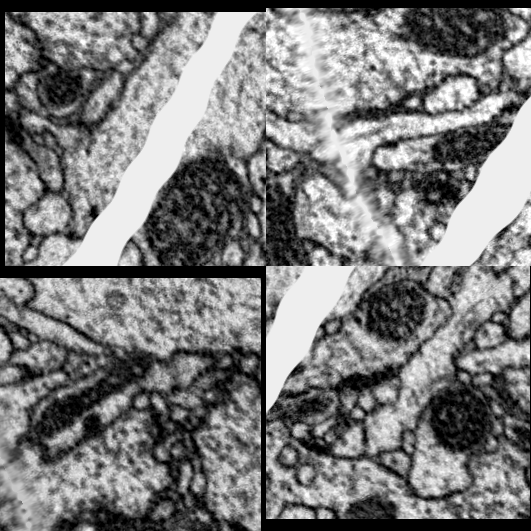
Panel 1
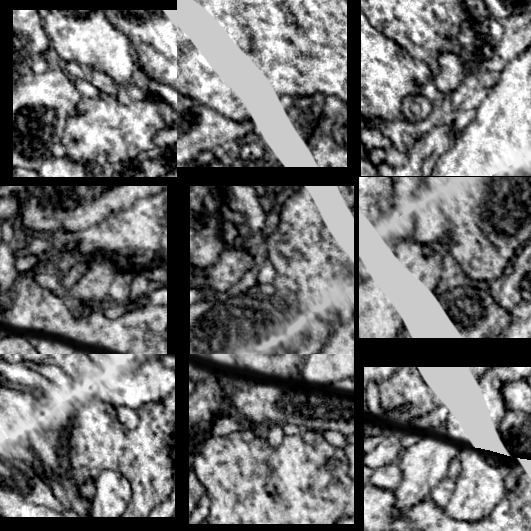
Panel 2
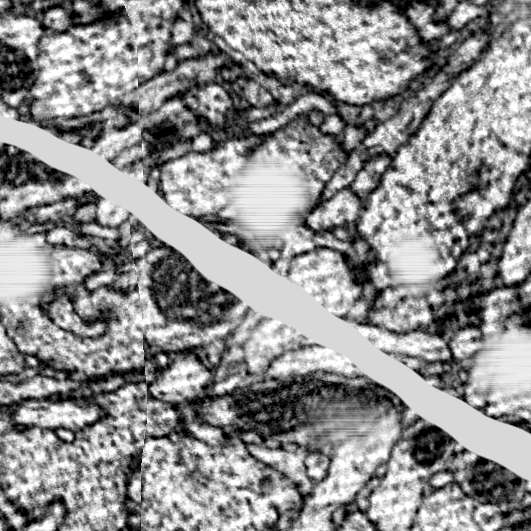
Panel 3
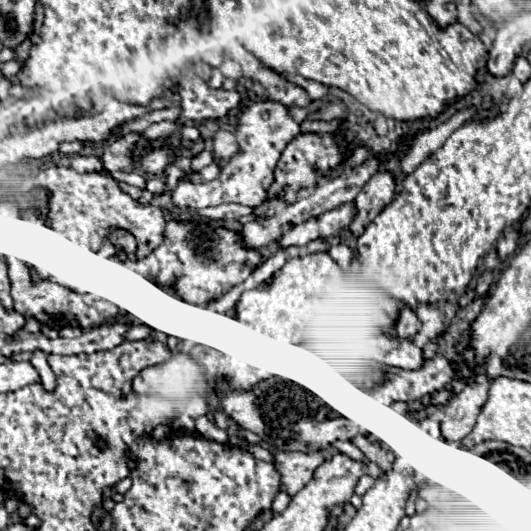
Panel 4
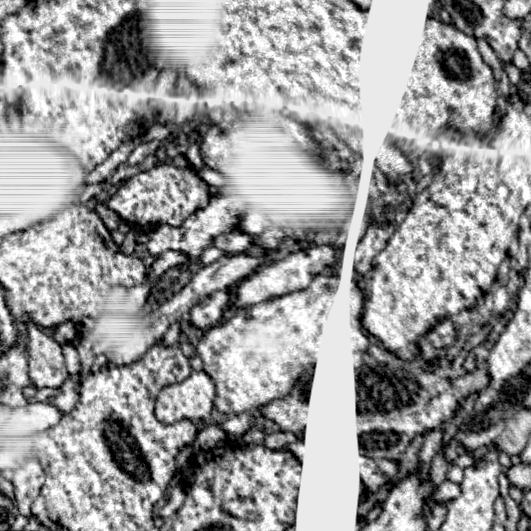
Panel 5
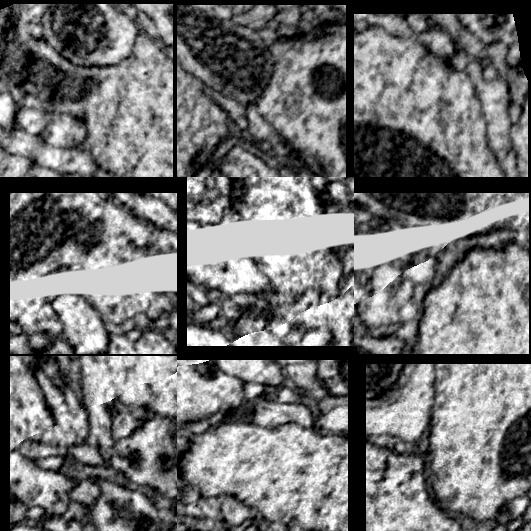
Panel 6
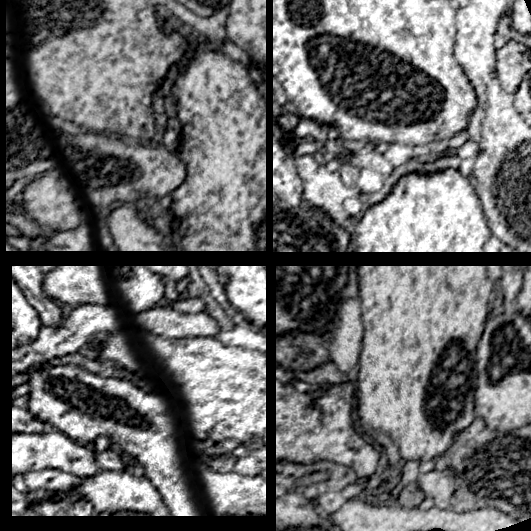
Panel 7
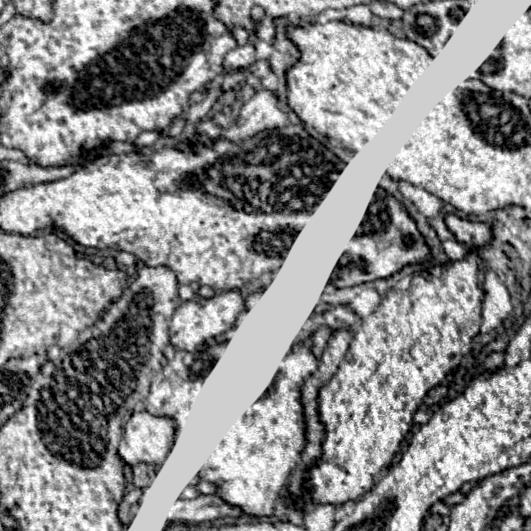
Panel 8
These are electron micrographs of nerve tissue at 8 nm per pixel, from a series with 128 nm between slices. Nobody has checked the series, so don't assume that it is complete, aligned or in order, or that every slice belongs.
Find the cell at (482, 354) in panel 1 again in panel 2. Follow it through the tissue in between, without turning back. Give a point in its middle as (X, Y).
(516, 396)

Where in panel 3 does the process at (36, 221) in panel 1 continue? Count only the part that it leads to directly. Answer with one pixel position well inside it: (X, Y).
(346, 207)

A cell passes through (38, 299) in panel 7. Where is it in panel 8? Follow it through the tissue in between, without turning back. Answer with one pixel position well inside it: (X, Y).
(205, 509)

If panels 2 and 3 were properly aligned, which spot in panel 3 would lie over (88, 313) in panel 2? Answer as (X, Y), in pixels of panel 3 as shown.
(75, 272)

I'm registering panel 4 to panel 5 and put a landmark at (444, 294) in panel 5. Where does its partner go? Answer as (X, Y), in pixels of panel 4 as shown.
(412, 290)

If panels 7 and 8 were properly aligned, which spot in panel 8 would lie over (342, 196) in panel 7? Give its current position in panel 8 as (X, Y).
(254, 121)

